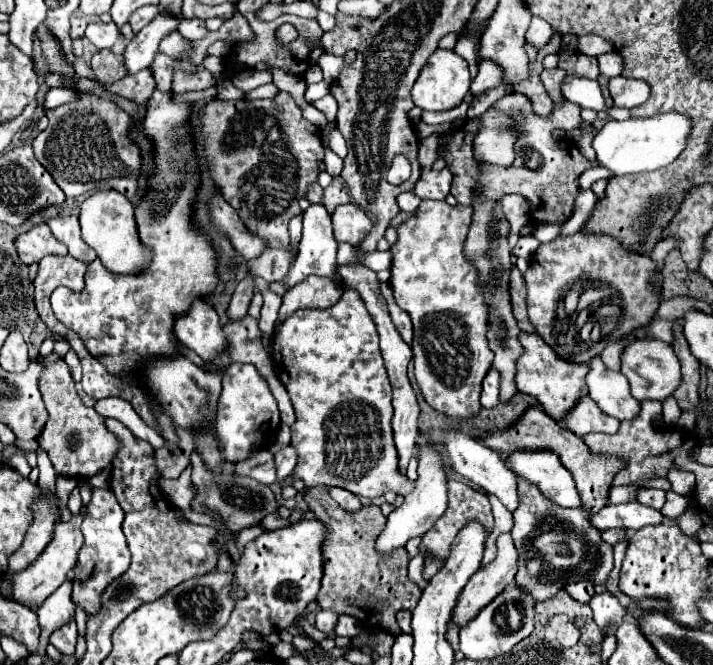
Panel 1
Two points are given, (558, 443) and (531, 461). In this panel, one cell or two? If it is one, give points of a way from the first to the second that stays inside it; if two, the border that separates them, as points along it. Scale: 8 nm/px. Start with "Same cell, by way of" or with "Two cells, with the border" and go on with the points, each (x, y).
Two cells, with the border (506, 457), (513, 451), (552, 451), (554, 454), (557, 454), (560, 457), (560, 462), (574, 477), (574, 482), (582, 501), (581, 509)

